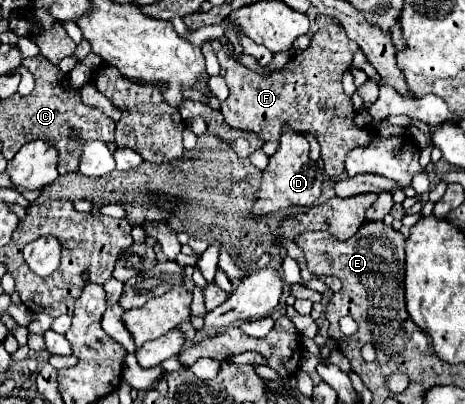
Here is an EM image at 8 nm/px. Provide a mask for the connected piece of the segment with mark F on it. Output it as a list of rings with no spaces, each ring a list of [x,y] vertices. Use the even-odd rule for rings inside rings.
[[[328,24],[312,36],[310,46],[304,52],[292,56],[282,70],[262,76],[232,60],[228,48],[224,46],[218,52],[218,60],[220,68],[226,70],[224,78],[230,88],[228,100],[222,102],[222,116],[226,124],[238,130],[256,132],[264,140],[278,140],[284,126],[294,132],[310,132],[320,144],[324,172],[330,178],[340,176],[344,172],[344,156],[356,146],[370,144],[376,136],[370,126],[358,128],[354,124],[356,110],[342,90],[342,76],[350,68],[356,50],[358,44],[348,40],[340,24]]]

